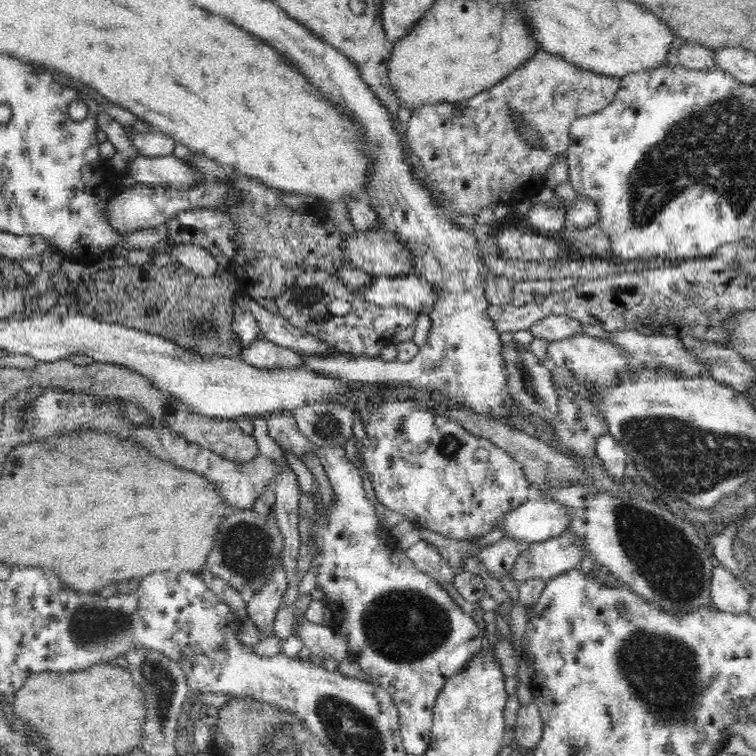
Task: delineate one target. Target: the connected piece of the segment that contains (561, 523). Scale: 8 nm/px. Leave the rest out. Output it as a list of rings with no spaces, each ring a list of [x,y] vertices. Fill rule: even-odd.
[[[532,496],[528,502],[504,514],[497,529],[504,535],[502,540],[532,544],[562,535],[568,522],[566,509],[548,498]]]

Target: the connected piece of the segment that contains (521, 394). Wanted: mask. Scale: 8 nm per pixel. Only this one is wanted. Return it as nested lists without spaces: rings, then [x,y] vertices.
[[[502,346],[502,355],[504,355],[506,369],[508,369],[510,391],[514,393],[514,397],[516,397],[520,406],[536,418],[542,418],[549,423],[554,422],[560,414],[560,397],[557,393],[559,386],[552,381],[550,369],[542,366],[527,348]]]

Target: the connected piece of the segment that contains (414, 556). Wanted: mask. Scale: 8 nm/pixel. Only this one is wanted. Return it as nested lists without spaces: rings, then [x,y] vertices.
[[[425,539],[416,542],[406,551],[408,559],[412,561],[412,565],[418,571],[438,582],[438,584],[451,584],[452,580],[454,580],[454,572],[451,570],[448,560]]]

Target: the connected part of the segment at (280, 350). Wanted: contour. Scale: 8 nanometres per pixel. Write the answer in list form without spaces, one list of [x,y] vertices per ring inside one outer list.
[[[265,338],[256,339],[249,345],[246,345],[238,354],[238,358],[244,364],[249,364],[256,368],[294,368],[300,367],[302,355],[300,352],[278,346]]]

